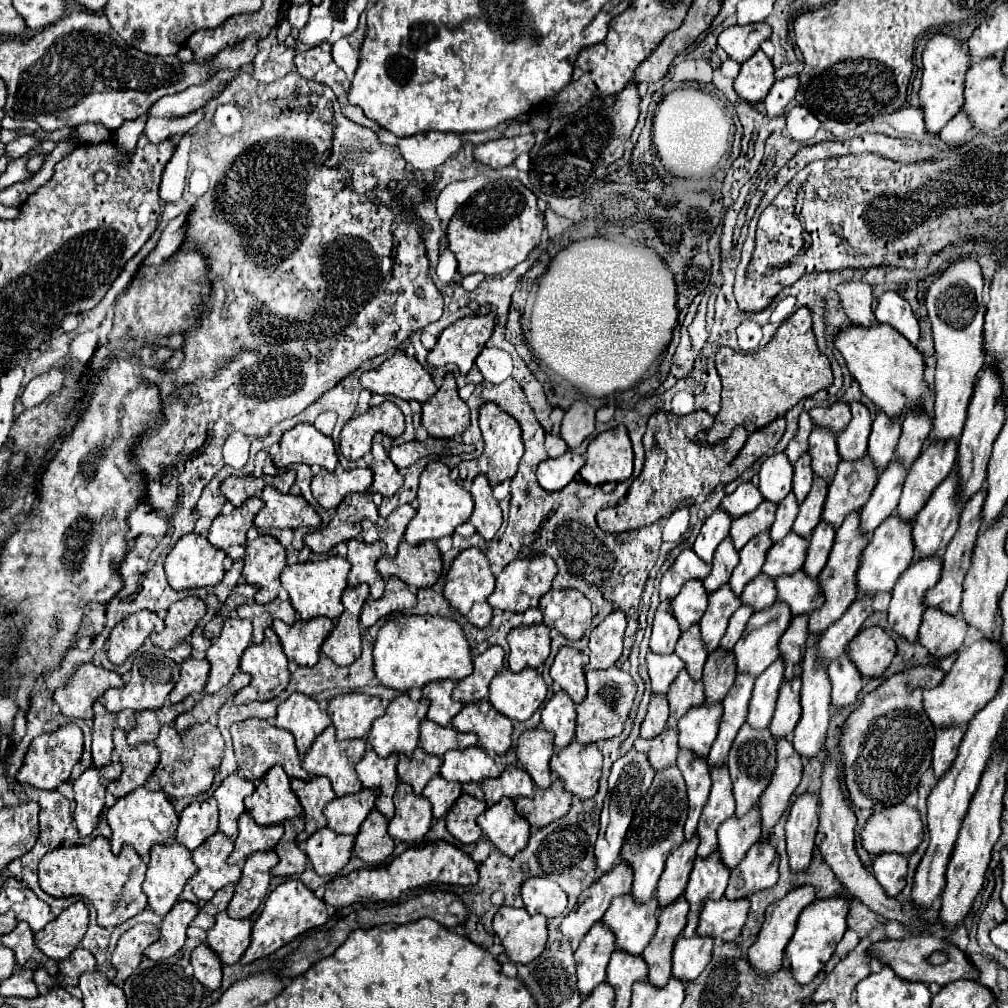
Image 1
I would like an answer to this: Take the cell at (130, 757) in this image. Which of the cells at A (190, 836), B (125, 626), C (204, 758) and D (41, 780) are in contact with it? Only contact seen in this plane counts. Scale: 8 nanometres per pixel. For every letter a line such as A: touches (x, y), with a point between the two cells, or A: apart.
A: apart
B: apart
C: touches (157, 764)
D: apart

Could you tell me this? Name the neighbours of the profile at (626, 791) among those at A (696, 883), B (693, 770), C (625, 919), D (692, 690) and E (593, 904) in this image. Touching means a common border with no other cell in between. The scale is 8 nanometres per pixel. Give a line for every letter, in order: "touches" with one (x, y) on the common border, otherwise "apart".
A: apart
B: apart
C: apart
D: apart
E: touches (610, 869)

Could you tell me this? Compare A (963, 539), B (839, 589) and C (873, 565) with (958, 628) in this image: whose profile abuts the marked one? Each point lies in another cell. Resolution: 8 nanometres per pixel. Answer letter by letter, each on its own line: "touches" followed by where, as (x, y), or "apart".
A: touches (943, 610)
B: apart
C: apart

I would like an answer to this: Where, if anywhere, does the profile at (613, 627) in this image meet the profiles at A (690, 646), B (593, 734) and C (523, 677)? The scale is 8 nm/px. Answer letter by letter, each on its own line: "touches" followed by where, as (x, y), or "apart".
A: apart
B: touches (600, 669)
C: apart

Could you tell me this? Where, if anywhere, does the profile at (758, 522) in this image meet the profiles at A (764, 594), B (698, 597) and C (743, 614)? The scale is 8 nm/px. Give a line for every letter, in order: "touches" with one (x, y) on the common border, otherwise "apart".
A: apart
B: apart
C: apart

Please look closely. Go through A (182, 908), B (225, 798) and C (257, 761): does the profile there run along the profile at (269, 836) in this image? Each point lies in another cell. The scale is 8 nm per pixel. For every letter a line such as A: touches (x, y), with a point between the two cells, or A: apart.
A: apart
B: touches (237, 825)
C: apart

